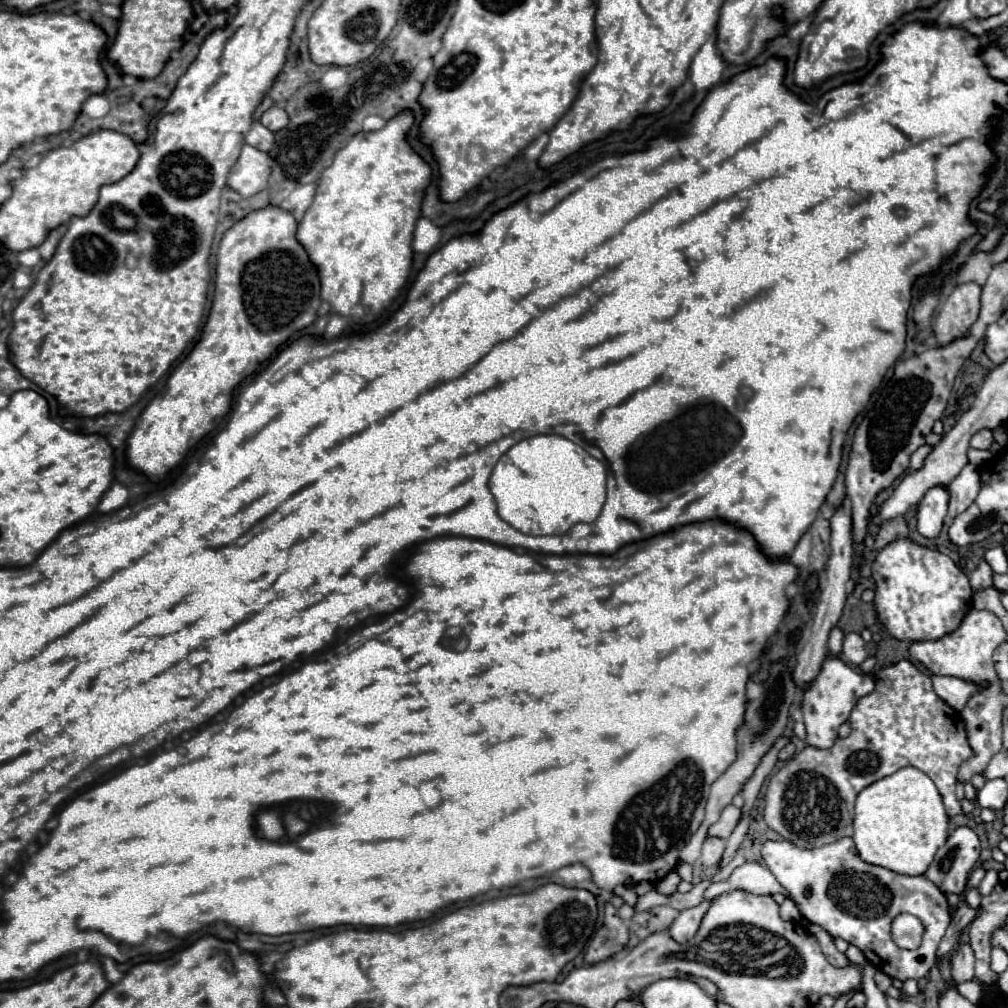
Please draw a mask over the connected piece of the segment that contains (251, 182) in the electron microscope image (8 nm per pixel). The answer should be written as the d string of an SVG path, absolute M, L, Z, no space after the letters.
M243 145L241 155L229 173L227 185L241 193L243 197L251 197L267 187L271 165L273 159L269 157L269 153L253 145Z

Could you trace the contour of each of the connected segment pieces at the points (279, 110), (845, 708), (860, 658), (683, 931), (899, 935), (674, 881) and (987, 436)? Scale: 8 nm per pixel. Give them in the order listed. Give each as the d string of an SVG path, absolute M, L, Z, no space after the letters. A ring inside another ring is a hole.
M273 105L271 109L267 109L267 111L261 115L259 121L261 121L265 127L269 127L271 131L279 131L279 129L283 129L283 127L289 123L289 115L285 113L283 107Z
M825 659L819 677L807 687L803 695L803 723L807 727L805 743L815 749L829 749L837 741L837 729L847 723L853 705L875 689L875 681L871 675L859 675L851 667L847 667L841 659Z
M859 633L845 635L845 641L843 641L843 659L853 663L853 665L861 665L867 659L865 641L861 639Z
M703 901L703 903L697 905L697 907L691 907L691 909L681 911L679 917L673 921L673 925L671 925L671 929L669 929L671 937L673 937L675 941L679 941L679 943L685 943L685 941L693 939L693 935L697 933L699 925L701 925L703 915L705 915L707 909L709 909L709 905L711 905L711 901Z
M902 913L893 919L891 937L901 949L917 949L921 943L923 925L921 921L908 913Z
M673 869L673 871L669 871L669 873L655 885L655 891L661 893L661 895L665 895L665 897L669 897L669 895L673 895L673 893L677 891L677 885L679 885L679 883L681 883L681 877L679 877L677 869Z
M981 429L971 439L973 449L991 449L991 445L993 445L993 433L989 429Z

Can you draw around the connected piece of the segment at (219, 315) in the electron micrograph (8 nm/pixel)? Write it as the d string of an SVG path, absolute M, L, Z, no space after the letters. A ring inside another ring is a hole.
M275 205L251 211L225 231L217 251L215 297L209 319L201 333L201 341L193 347L185 361L175 367L175 371L167 379L165 389L147 405L131 437L127 439L129 463L135 469L143 471L149 479L161 479L169 473L169 469L177 467L185 459L185 453L213 431L215 421L227 415L233 389L243 379L251 377L261 367L261 363L271 359L279 345L283 345L295 331L305 329L317 319L317 309L321 305L319 273L311 263L305 247L297 241L295 233L297 219L293 217L293 213Z

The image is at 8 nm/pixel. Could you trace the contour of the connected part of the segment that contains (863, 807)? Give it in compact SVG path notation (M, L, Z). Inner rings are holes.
M905 767L859 793L853 829L855 848L865 863L903 875L923 875L947 839L949 817L935 783L923 771Z

